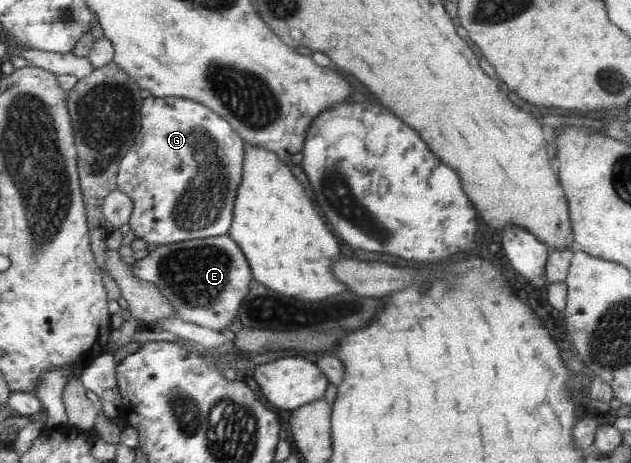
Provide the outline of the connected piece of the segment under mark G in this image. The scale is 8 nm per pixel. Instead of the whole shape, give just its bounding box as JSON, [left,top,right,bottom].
[119,96,248,248]

